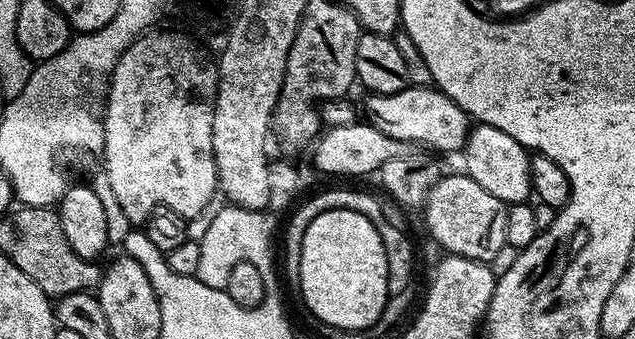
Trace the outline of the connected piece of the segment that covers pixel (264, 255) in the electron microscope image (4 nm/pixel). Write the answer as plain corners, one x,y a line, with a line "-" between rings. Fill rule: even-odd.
236,206
221,208
214,214
213,220
221,224
216,228
209,224
205,233
199,236
199,270
196,277
207,286
224,290
227,278
231,278
231,270
239,266
239,262
251,262
260,272
265,272
273,265
273,231
277,224
273,221
272,211
247,210
-
249,250
249,252
248,252

